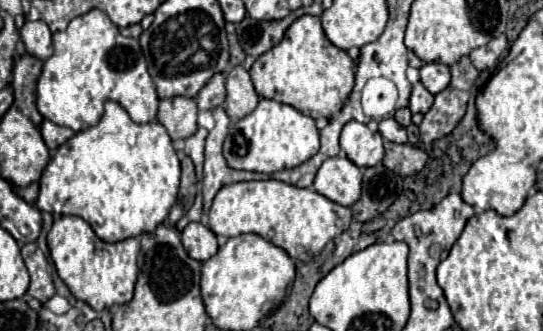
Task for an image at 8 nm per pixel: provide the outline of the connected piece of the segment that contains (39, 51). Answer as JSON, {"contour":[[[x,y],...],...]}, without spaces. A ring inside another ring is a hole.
{"contour":[[[37,20],[37,22],[25,22],[25,26],[19,30],[21,40],[25,44],[25,50],[39,58],[39,60],[47,60],[53,54],[53,46],[51,46],[51,30],[45,22]]]}

